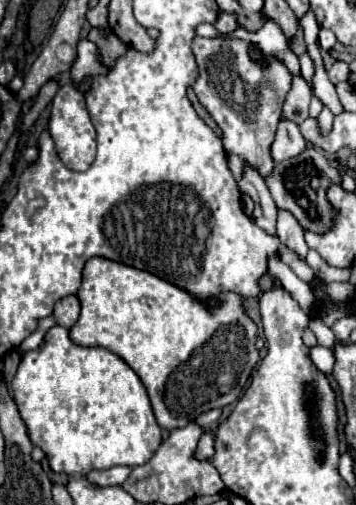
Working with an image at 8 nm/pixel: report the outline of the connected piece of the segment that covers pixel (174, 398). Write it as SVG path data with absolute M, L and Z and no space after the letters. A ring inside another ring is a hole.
M91 257L85 263L83 283L77 297L81 301L81 315L69 329L71 339L79 345L105 347L117 353L139 375L149 393L151 407L161 429L173 431L187 427L201 413L237 401L251 377L253 367L261 359L255 347L257 325L247 315L243 299L235 291L223 291L215 297L215 303L209 303L149 271L141 271L105 257Z

